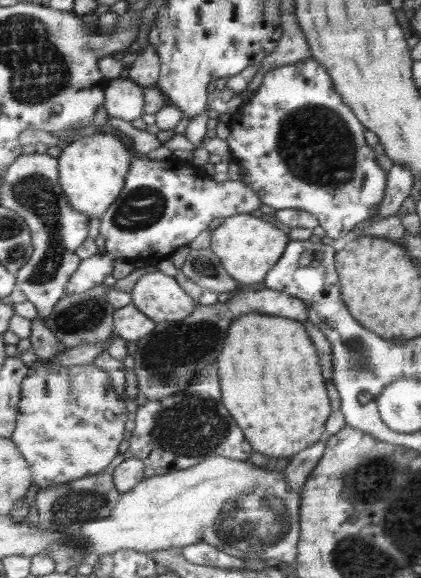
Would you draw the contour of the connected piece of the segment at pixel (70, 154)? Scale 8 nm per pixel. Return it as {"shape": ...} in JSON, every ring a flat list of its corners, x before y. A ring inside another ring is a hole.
{"shape":[[96,133,84,136,78,141,63,147,57,158,59,162,59,181,68,203,77,213,91,219,101,219,108,207,120,196,129,174,130,153,116,139,116,135]]}

